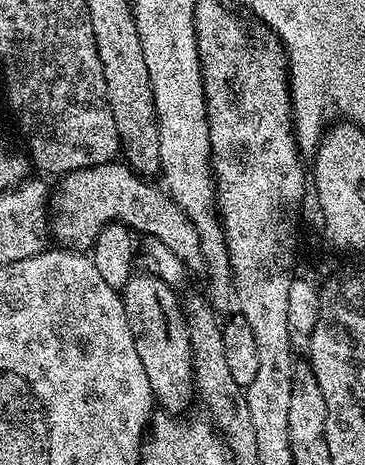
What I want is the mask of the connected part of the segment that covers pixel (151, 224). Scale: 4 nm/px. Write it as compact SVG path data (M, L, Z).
M113 162L90 166L82 170L63 173L57 180L60 181L57 182L56 188L54 184L54 191L50 196L50 236L51 239L53 236L60 243L57 245L68 250L91 249L92 243L98 238L101 228L105 224L117 220L137 233L144 232L145 237L153 236L162 242L166 242L166 246L170 246L170 250L174 250L174 254L178 254L178 258L182 258L187 269L192 271L193 268L199 274L205 271L198 231L195 230L190 218L186 218L182 206L178 206L178 202L173 200L163 187L157 186L155 188L152 182L137 176L127 163Z

